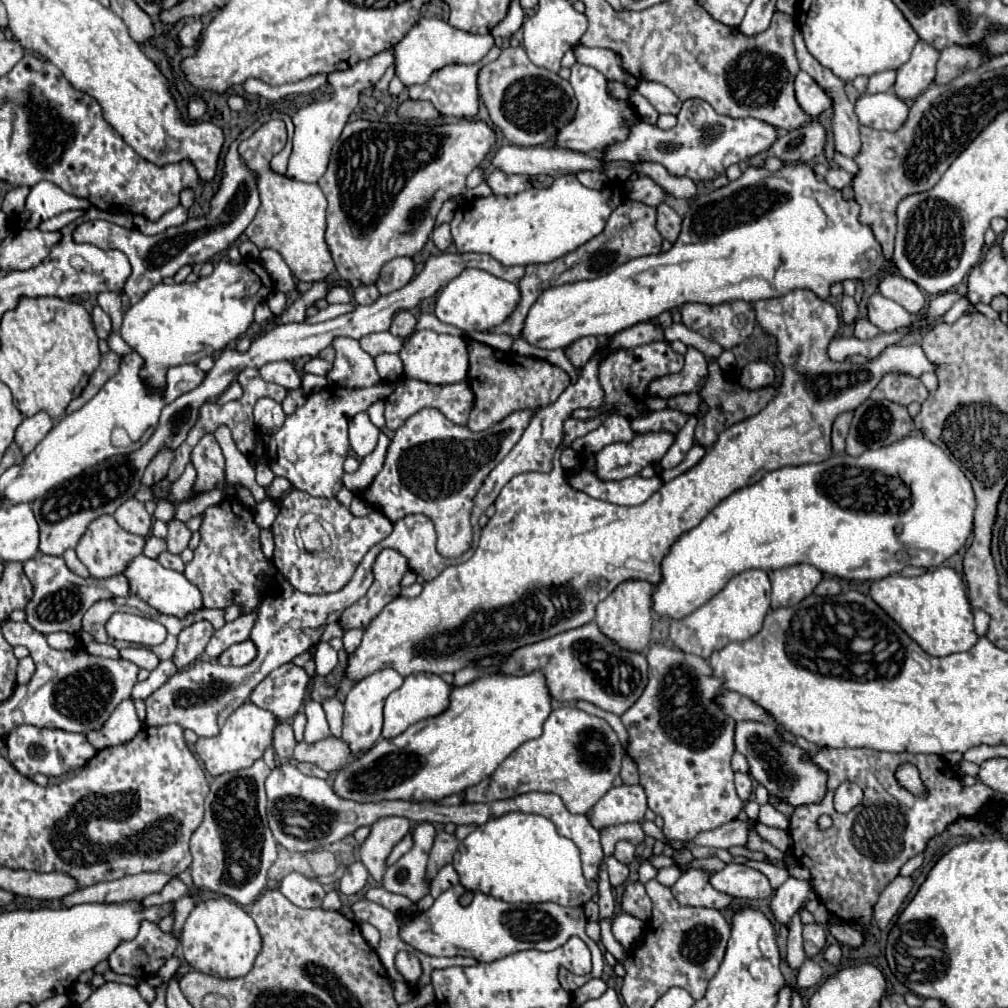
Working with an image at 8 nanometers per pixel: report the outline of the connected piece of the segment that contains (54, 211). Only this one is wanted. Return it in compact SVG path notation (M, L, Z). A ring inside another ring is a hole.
M43 180L31 188L25 210L19 214L19 218L25 228L37 228L41 220L53 218L67 210L89 210L89 208L91 204L87 200L71 196L63 192L57 184Z

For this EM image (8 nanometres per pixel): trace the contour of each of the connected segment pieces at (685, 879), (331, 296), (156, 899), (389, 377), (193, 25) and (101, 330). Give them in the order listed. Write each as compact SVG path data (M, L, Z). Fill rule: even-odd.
M687 870L681 878L671 886L675 900L683 906L703 906L723 910L731 904L731 896L717 892L709 880L709 872L705 870Z
M331 286L327 290L327 302L329 304L335 304L335 302L351 302L351 300L353 300L351 292L347 288L343 288L343 286Z
M175 878L175 880L171 880L161 892L157 892L157 894L149 894L145 900L143 900L143 904L145 906L151 906L151 904L163 904L163 902L177 902L183 894L187 894L189 892L189 888L179 880L179 878Z
M379 354L375 358L377 372L385 382L395 382L403 376L403 362L399 354Z
M189 20L181 30L179 30L179 42L183 44L183 46L193 46L197 40L199 40L199 36L201 36L201 30L203 30L203 24L201 24L201 20Z
M99 306L93 308L91 318L93 318L93 324L95 324L95 332L97 332L97 336L99 336L101 340L105 340L105 338L109 336L109 332L111 332L111 318L109 318Z

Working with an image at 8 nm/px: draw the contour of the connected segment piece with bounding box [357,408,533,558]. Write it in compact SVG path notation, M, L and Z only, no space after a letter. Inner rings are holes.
M423 408L407 418L407 422L395 432L387 458L383 464L383 470L373 478L373 482L359 492L357 496L367 502L371 508L379 510L387 520L397 522L399 518L407 514L425 514L433 524L437 532L437 552L443 558L459 558L463 552L471 548L471 510L473 510L473 498L477 490L481 488L487 474L509 454L509 450L519 442L523 430L527 428L531 420L531 410L519 410L501 420L499 424L483 430L483 432L471 432L467 426L457 426L451 420L447 420L439 410Z

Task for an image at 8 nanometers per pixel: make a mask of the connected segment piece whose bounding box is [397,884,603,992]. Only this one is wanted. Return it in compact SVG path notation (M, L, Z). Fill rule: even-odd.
M461 884L445 890L429 910L419 912L413 918L399 918L399 936L403 942L413 946L415 950L429 956L471 956L479 962L493 962L497 958L509 956L519 950L555 950L561 942L567 942L571 936L579 936L591 950L593 970L587 976L575 976L571 972L561 972L559 982L563 990L573 992L583 986L591 978L599 978L603 972L603 952L597 942L593 942L585 934L585 912L583 908L565 908L553 902L543 904L509 904L487 896L483 892L475 892L473 902L469 906L459 906L459 896L465 892Z

